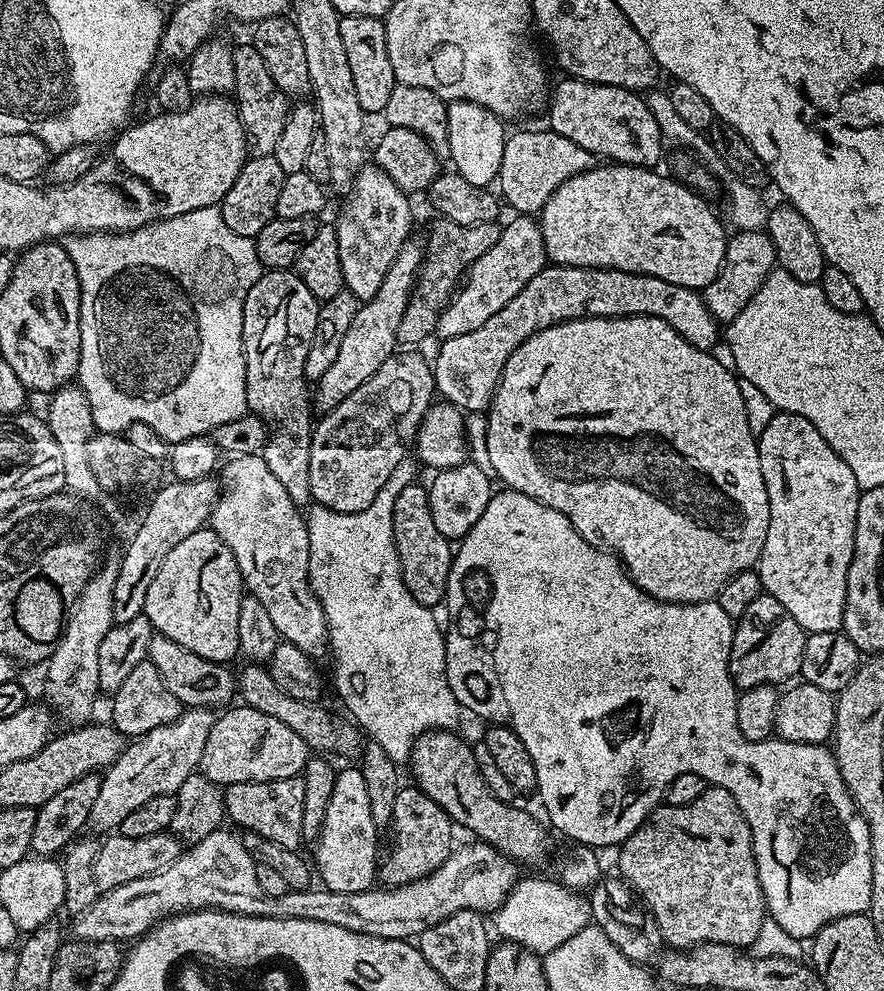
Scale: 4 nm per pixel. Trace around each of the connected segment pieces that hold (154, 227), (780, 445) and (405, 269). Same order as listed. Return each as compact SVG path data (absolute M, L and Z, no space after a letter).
M219 207L199 208L186 214L178 214L169 220L158 220L132 232L89 232L67 237L66 247L74 262L74 270L80 283L80 365L76 371L78 387L84 391L92 407L92 423L97 433L123 433L134 422L144 422L150 430L158 430L169 445L186 438L208 436L222 422L234 422L248 412L246 402L246 358L242 342L242 314L246 306L246 294L262 275L260 259L253 237L234 234L222 222Z
M777 411L758 437L758 454L766 494L770 498L770 526L766 530L758 561L764 592L782 602L782 606L786 606L786 614L790 614L805 633L839 632L844 626L846 578L854 554L862 490L858 482L854 482L850 466L846 466L846 462L830 450L830 442L826 442L826 438L822 438L822 434L818 434L818 430L814 430L814 426L798 414Z
M409 238L398 250L398 258L390 262L390 270L386 270L386 278L382 278L382 286L378 286L378 294L374 298L363 301L354 314L354 322L350 322L346 335L342 338L342 346L338 346L338 354L330 368L322 378L314 384L314 408L323 414L334 410L343 400L350 398L362 382L366 382L390 358L398 348L398 322L402 322L402 314L412 297L416 285L416 276L424 265L424 244Z

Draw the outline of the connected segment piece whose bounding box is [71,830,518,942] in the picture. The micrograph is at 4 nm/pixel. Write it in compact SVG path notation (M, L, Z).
M221 830L214 834L206 834L202 842L185 847L180 857L166 870L156 872L153 876L134 878L134 882L126 882L126 886L109 888L101 891L100 897L81 916L71 921L73 937L76 940L86 942L117 942L135 941L137 938L155 928L162 920L169 916L177 916L179 912L199 912L201 908L214 908L217 912L237 912L239 916L307 916L310 922L326 922L330 926L342 926L342 930L354 930L358 934L370 934L374 938L383 940L407 940L418 938L430 926L442 922L442 918L448 918L450 914L458 914L462 910L470 910L481 914L495 913L501 908L504 899L511 894L512 887L518 879L518 864L506 854L502 854L497 848L483 842L471 842L453 847L452 852L426 878L412 880L409 884L397 886L367 888L365 892L339 892L321 887L320 892L309 890L283 896L279 900L270 900L262 894L258 886L258 874L256 873L257 860L246 850L243 839L235 831Z

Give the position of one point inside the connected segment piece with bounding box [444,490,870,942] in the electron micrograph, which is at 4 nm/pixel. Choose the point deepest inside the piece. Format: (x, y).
(614, 693)

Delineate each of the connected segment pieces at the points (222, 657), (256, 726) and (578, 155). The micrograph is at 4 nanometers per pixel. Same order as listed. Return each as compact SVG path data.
M205 526L190 534L190 538L178 542L178 546L174 546L174 550L166 554L158 574L154 574L154 582L150 582L150 590L146 590L142 615L159 635L178 642L178 646L186 646L186 650L210 662L228 664L232 659L237 659L240 651L238 606L245 595L244 579L240 576L234 554L230 554L230 546L226 546L226 542L222 542L222 538L218 538L211 527Z
M247 706L236 707L229 707L217 715L210 730L210 738L206 738L206 750L202 750L199 771L203 772L206 778L210 778L210 782L221 786L238 782L270 782L301 775L310 757L308 744L302 742L302 738L298 738L298 734L294 734L290 726L278 722L278 718L270 718L270 714L262 714L262 710Z
M551 130L543 131L512 132L505 142L505 150L503 151L501 170L498 177L498 192L502 197L503 203L507 207L509 204L513 208L511 210L513 213L539 214L546 206L548 199L554 194L554 190L558 190L558 186L562 186L562 182L566 182L570 178L577 176L579 172L585 172L586 169L593 167L594 157L592 153L582 150L582 146L570 142L570 138L562 138L562 134Z

